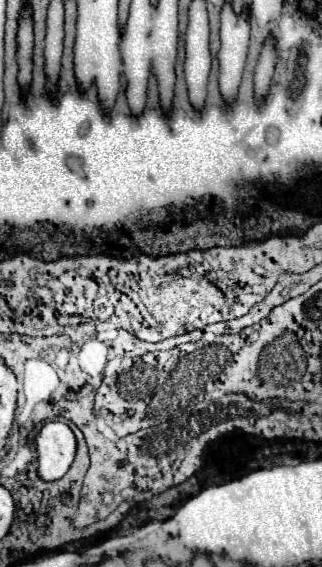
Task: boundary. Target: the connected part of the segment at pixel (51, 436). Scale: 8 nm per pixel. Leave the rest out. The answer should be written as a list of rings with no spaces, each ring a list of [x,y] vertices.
[[[61,421],[45,423],[35,435],[37,447],[37,477],[43,481],[61,479],[73,463],[77,441],[69,425]]]

